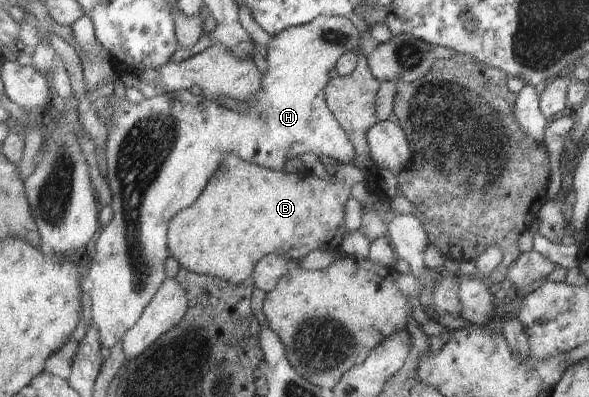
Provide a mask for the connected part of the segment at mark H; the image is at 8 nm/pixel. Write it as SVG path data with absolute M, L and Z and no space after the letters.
M321 16L308 24L286 29L274 38L267 48L269 70L262 73L263 89L257 100L250 102L247 113L238 114L211 101L204 94L195 96L187 89L168 91L132 104L126 98L126 88L120 80L114 84L115 99L98 110L106 128L107 124L112 126L108 129L105 152L113 219L98 234L96 252L86 269L92 300L91 318L98 327L104 347L111 349L122 341L157 296L167 279L166 260L172 256L169 249L169 222L201 197L226 153L236 153L248 162L277 171L284 171L290 158L297 158L304 152L313 152L319 158L332 157L344 165L355 161L357 150L329 107L325 90L331 79L332 68L336 68L337 62L347 52L357 53L360 49L363 54L361 45L363 41L366 44L366 40L370 40L370 33L362 38L359 28L349 17Z

